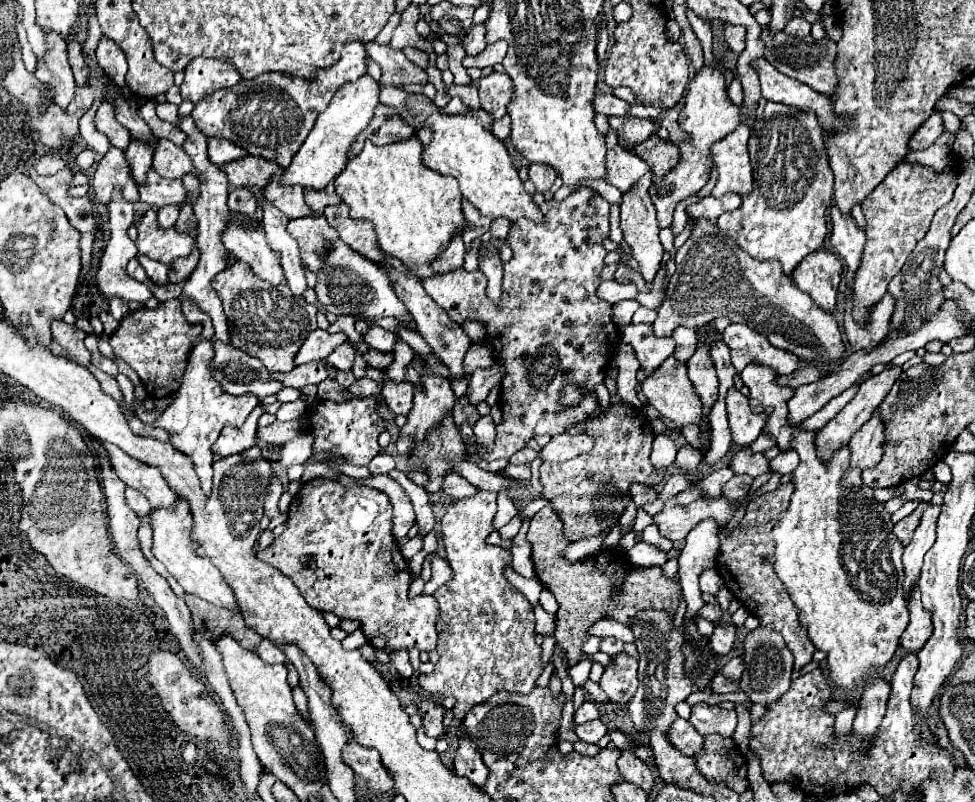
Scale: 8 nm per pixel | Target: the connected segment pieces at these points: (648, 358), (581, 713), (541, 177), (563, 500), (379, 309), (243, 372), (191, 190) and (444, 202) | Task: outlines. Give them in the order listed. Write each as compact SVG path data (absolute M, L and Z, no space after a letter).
M628 324L622 328L622 342L630 344L636 350L642 372L652 376L658 366L674 352L672 338L656 338L650 324Z
M586 700L586 702L582 704L582 708L580 708L580 710L574 714L574 718L576 718L576 722L578 722L578 724L582 724L582 722L588 722L588 720L594 720L594 718L600 718L598 706L596 706L594 702Z
M530 164L528 174L530 174L530 180L536 186L536 192L540 192L540 194L548 192L550 186L554 184L554 180L556 180L556 172L546 164Z
M618 404L610 406L608 414L602 414L602 410L596 408L596 412L586 420L586 434L594 436L596 440L588 454L580 454L564 464L544 462L540 466L540 484L544 488L542 496L550 500L552 508L558 512L560 520L564 522L564 534L572 542L600 534L604 528L618 522L628 500L614 498L614 490L622 492L632 482L656 486L664 478L664 474L658 474L650 464L654 432L642 410Z
M340 240L334 244L332 252L328 254L324 270L318 272L316 294L324 306L332 306L342 314L366 316L366 318L392 316L402 326L410 326L414 322L414 318L408 312L408 308L404 306L404 302L400 302L400 298L396 296L396 290L392 286L390 274L386 272L386 266L372 262L370 258L364 258L362 254L352 252L352 248Z
M214 340L214 350L216 358L212 360L212 370L228 394L240 396L250 392L262 400L270 394L278 394L284 388L280 382L270 378L270 372L264 370L258 358L252 358L240 348Z
M186 174L186 176L182 178L182 182L184 182L186 190L188 190L188 202L192 204L192 202L196 200L196 196L200 194L200 190L198 190L198 178L196 178L194 174Z
M410 136L408 140L386 144L386 146L376 146L372 142L366 142L362 152L358 156L350 158L346 168L336 176L334 186L336 186L336 192L340 194L342 202L346 202L350 206L352 218L366 218L374 224L380 248L384 252L400 258L420 278L434 276L430 270L430 260L434 260L436 254L448 244L454 230L468 226L462 216L462 210L460 210L462 194L458 190L458 182L452 176L438 174L424 166L422 142L418 140L418 136Z

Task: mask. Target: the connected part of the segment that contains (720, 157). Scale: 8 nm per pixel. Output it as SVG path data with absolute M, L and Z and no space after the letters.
M740 124L732 134L712 146L714 164L718 168L718 180L712 196L722 194L750 194L752 192L752 164L748 158L748 124Z

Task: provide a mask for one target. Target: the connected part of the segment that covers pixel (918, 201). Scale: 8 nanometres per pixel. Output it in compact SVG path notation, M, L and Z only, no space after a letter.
M956 162L950 164L942 174L936 174L932 168L898 164L882 184L878 184L862 202L862 210L866 216L866 248L862 256L862 264L854 278L854 320L864 324L868 308L876 304L894 274L904 266L908 254L914 250L916 242L924 238L932 216L936 210L946 206L952 200L956 190Z

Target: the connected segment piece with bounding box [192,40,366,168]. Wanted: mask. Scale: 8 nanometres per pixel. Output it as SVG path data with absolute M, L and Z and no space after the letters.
M354 40L344 48L342 58L330 70L318 72L318 78L314 82L292 78L280 72L262 74L254 80L242 80L234 88L216 90L214 94L206 96L196 104L192 118L198 130L204 132L208 138L226 138L230 142L236 142L236 146L246 148L248 154L268 158L286 168L302 146L308 132L312 130L318 114L332 100L334 92L344 82L358 80L366 72L364 58L364 44L360 40Z

